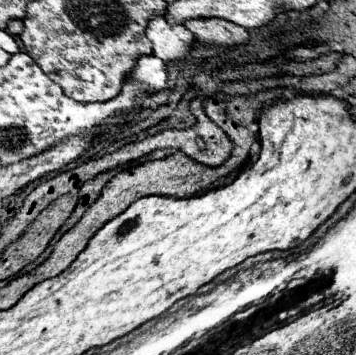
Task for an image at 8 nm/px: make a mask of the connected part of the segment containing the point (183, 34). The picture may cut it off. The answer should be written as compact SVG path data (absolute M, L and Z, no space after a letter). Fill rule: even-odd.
M154 16L146 30L148 40L154 44L154 56L160 60L184 60L194 48L194 36L184 26L172 26L164 16Z

